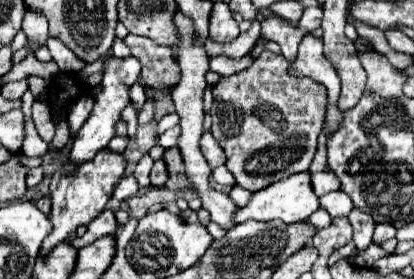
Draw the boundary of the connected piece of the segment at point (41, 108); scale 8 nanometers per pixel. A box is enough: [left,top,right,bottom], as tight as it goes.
[34,102,55,144]

